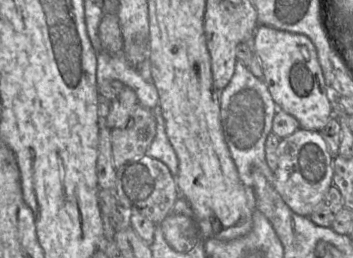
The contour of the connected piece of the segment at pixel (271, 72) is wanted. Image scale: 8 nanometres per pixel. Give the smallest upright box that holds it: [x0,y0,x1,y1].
[253,25,333,131]

